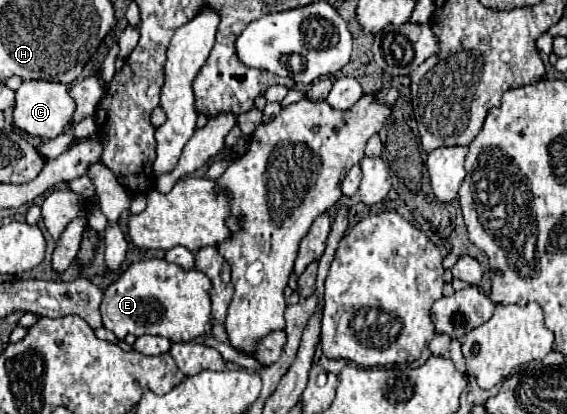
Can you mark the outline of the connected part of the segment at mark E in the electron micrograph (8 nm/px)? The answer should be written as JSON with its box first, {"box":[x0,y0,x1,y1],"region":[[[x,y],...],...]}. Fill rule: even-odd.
{"box":[103,259,211,343],"region":[[[165,259],[131,263],[127,271],[103,293],[103,327],[113,331],[117,339],[125,339],[125,335],[131,333],[135,337],[159,335],[171,339],[173,343],[193,341],[211,329],[209,287],[211,283],[201,271],[185,271]]]}

